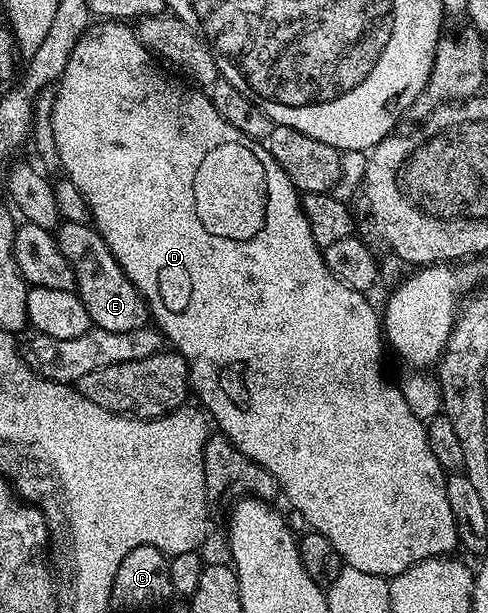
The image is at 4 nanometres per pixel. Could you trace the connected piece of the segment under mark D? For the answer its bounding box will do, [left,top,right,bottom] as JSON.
[51,19,460,578]

